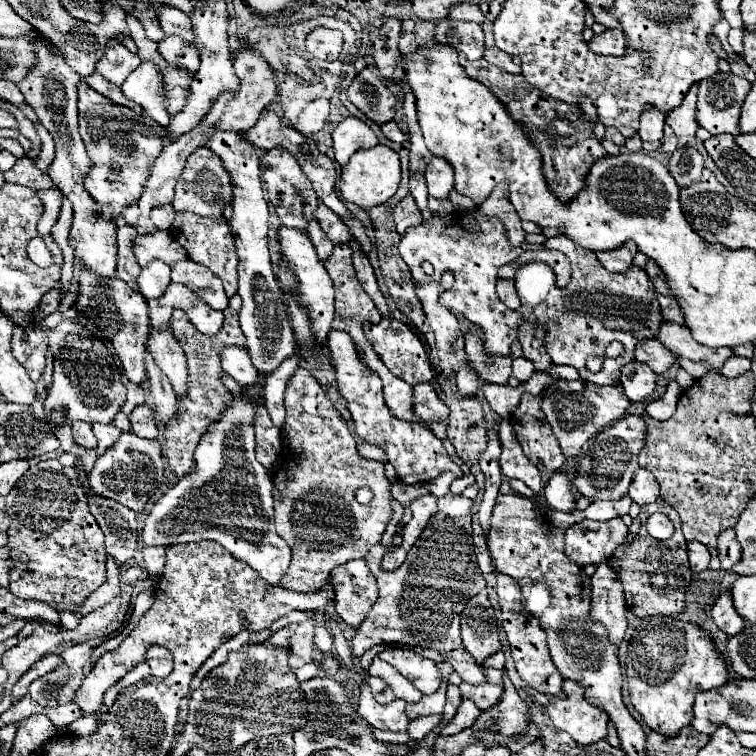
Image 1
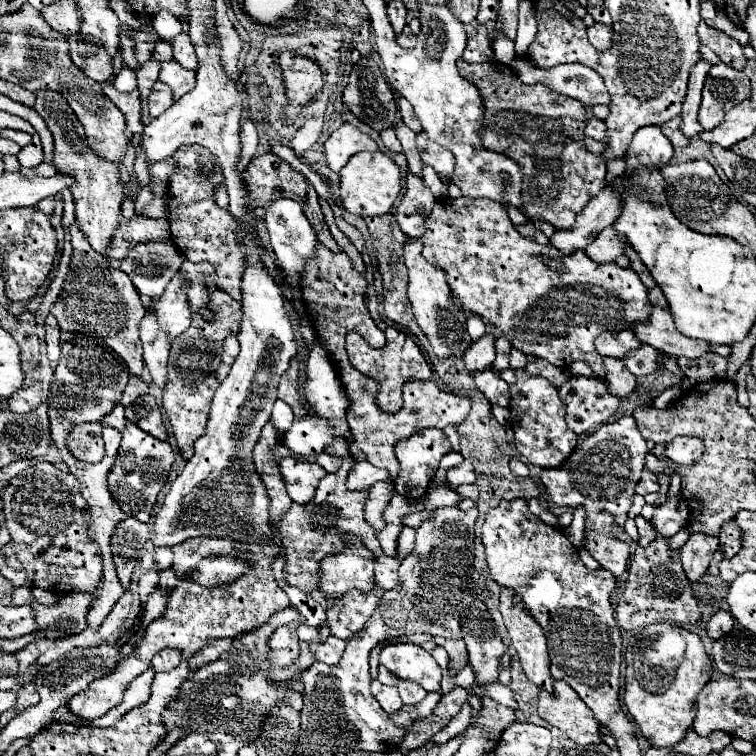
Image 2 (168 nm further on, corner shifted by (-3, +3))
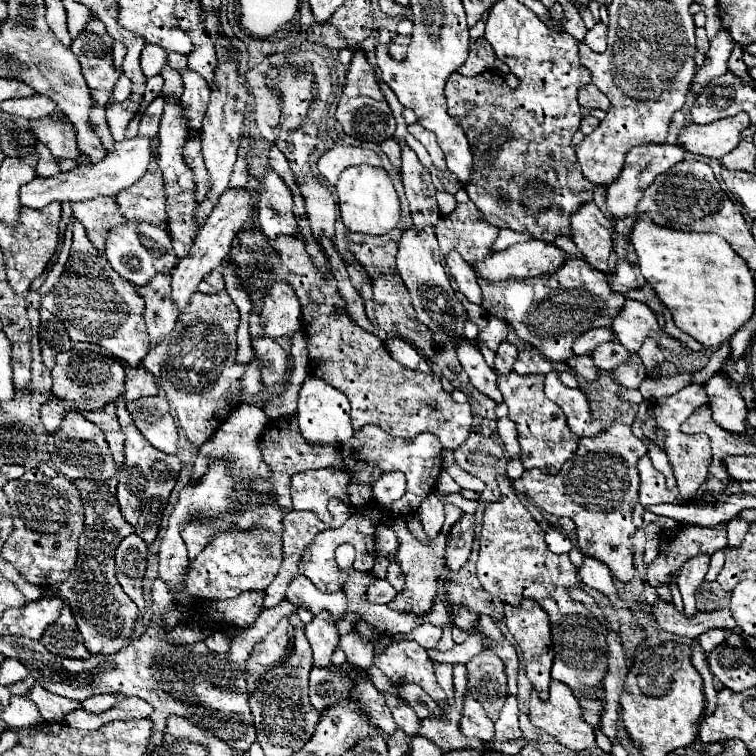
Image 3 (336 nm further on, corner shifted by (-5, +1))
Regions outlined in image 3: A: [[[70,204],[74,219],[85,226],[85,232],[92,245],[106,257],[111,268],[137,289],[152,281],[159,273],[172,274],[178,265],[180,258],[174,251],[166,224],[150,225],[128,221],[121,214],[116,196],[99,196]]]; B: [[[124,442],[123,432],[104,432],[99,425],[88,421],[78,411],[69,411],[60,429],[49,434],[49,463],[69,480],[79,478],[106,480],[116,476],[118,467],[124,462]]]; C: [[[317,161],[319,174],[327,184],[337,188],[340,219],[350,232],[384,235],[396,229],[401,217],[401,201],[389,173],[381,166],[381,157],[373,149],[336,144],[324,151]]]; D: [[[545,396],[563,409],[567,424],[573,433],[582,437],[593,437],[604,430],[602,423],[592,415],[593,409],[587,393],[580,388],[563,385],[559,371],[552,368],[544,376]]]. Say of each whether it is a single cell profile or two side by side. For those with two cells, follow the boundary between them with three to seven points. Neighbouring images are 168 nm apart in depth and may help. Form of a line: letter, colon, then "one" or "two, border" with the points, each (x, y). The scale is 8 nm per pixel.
A: two, border (127, 219), (124, 224), (120, 227), (115, 227), (105, 237), (104, 254)
B: two, border (104, 432), (104, 440), (117, 467)
C: two, border (379, 166), (365, 163), (347, 166), (339, 174), (336, 183), (333, 185)
D: one

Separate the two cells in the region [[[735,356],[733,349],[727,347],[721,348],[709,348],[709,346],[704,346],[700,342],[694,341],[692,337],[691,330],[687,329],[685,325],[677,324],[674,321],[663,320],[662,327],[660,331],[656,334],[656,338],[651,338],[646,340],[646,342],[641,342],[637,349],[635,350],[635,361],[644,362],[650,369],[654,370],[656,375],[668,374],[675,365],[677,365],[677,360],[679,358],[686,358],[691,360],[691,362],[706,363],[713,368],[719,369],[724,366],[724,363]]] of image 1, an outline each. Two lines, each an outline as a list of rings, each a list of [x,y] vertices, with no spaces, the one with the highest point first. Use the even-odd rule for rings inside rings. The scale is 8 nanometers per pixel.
[[[666,319],[663,320],[656,338],[679,358],[686,358],[691,362],[706,363],[716,369],[722,368],[729,358],[735,356],[731,348],[709,348],[709,346],[694,341],[691,330],[687,329],[685,325]]]
[[[651,338],[646,342],[641,342],[635,350],[635,361],[644,362],[650,369],[654,370],[656,375],[668,374],[675,365],[679,357],[666,349],[657,338]]]

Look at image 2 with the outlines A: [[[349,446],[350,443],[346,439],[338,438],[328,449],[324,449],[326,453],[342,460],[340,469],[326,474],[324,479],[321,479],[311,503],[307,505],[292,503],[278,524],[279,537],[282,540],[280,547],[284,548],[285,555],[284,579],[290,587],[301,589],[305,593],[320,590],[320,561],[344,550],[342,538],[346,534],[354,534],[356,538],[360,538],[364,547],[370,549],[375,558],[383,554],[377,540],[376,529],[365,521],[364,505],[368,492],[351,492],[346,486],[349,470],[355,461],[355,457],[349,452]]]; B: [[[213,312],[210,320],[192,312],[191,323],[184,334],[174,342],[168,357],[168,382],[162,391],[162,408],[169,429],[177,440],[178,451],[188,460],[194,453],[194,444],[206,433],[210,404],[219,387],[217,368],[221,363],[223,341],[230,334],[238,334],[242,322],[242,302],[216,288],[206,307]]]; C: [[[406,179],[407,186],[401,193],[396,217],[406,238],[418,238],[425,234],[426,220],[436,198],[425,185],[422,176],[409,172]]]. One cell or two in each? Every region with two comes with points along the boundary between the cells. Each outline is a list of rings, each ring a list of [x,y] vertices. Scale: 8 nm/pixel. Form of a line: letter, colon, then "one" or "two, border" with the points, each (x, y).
A: one
B: one
C: one

